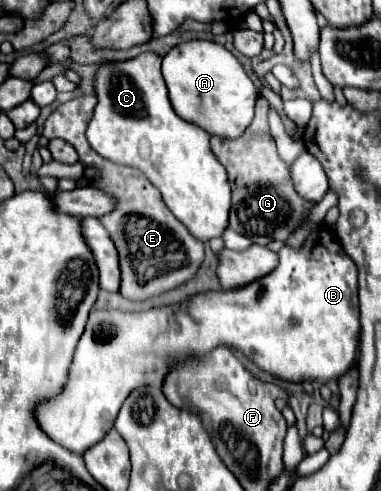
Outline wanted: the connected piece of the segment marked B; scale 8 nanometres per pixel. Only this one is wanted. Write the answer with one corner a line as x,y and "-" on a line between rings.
322,221
310,233
312,235
298,249
284,245
278,252
278,267
264,279
258,279
242,289
198,295
190,303
180,307
128,313
128,331
106,331
106,327
102,327
104,321
100,321
98,315
92,313
76,347
64,389
58,395
44,399
42,405
36,405
34,409
40,429
48,433
48,437
52,437
52,441
56,441
58,445
82,455
86,449
102,441
104,435
114,427
114,419
132,389
144,385
160,387
174,355
200,355
212,351
216,345
238,349
262,371
284,381
302,383
306,379
318,379
322,383
328,383
332,379
340,379
358,361
360,313
356,263
346,255
344,247
336,241
338,237
332,233
326,221

